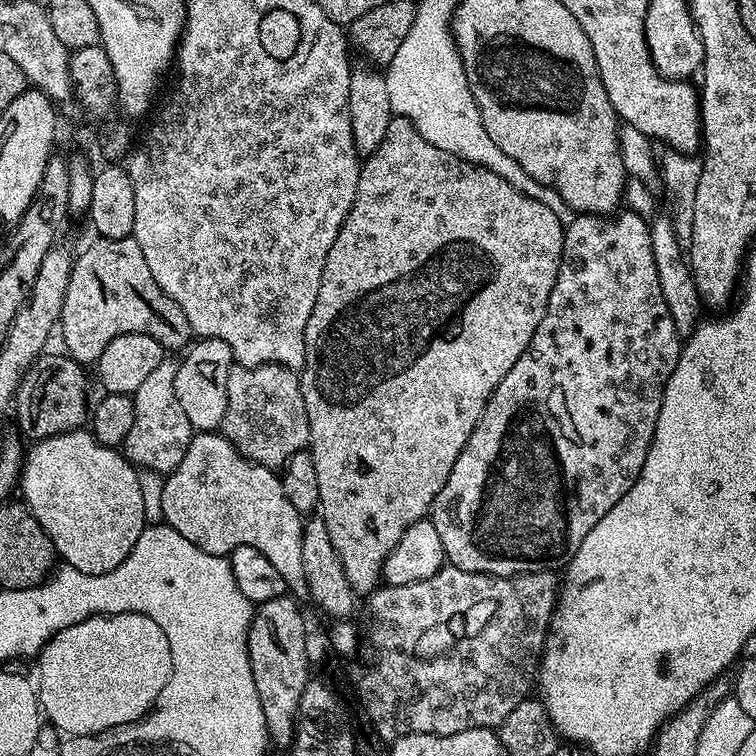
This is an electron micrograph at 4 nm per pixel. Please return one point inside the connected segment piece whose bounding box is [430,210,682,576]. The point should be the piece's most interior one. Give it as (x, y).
(563, 437)

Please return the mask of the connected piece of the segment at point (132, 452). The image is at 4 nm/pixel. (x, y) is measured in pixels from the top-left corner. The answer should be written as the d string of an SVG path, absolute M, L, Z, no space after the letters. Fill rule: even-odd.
M165 358L132 396L134 426L130 426L130 434L126 434L122 451L137 469L161 474L173 472L192 441L194 430L190 426L190 418L186 418L182 405L178 403L178 394L174 394L176 366L175 359Z

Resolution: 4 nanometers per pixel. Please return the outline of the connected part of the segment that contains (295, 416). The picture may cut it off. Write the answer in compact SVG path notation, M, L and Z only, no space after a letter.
M233 363L232 369L230 370L230 378L226 381L226 414L224 415L224 421L220 424L219 431L246 459L273 470L283 469L288 460L294 458L294 454L305 451L305 449L309 447L310 422L306 418L306 402L302 402L302 386L300 385L300 377L297 369L287 368L281 364L263 364L262 366L254 366L251 368L250 366Z

